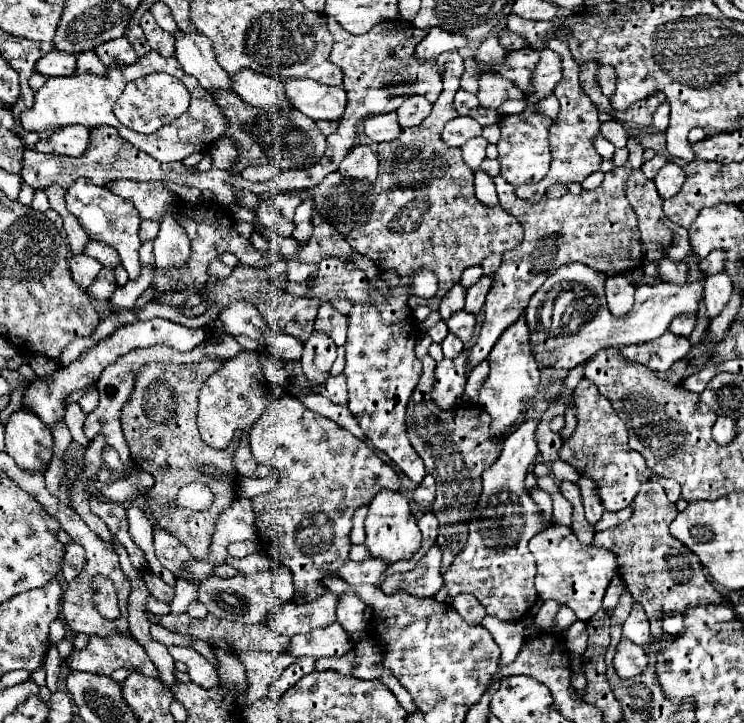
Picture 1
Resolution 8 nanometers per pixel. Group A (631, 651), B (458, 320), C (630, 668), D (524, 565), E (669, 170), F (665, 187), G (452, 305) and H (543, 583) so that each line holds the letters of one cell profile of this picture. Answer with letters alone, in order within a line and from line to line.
A C
B
D
E F
G
H

